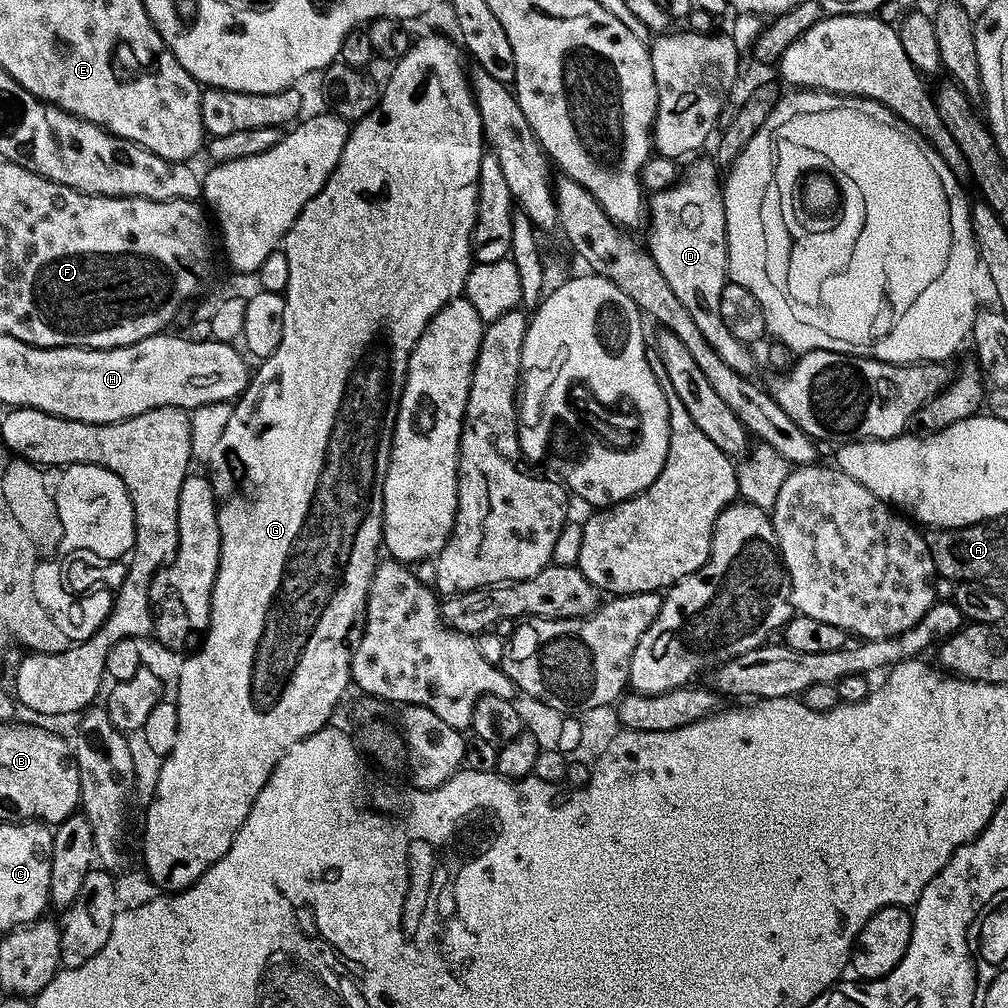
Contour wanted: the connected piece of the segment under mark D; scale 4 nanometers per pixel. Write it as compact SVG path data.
M715 159L695 160L691 161L693 164L688 169L683 169L676 183L660 192L651 193L646 208L646 251L657 264L667 285L674 290L675 297L694 318L698 331L717 351L718 357L732 371L752 378L756 372L753 349L734 338L726 322L722 322L722 290L730 280L722 176Z

